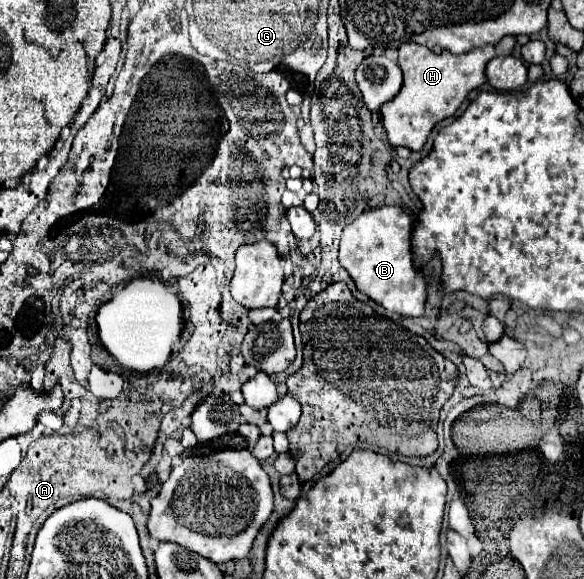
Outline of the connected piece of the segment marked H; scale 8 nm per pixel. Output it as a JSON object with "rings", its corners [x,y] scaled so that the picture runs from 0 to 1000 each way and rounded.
{"rings":[[[872,60],[851,74],[851,92],[848,92],[848,78],[834,78],[834,81],[807,85],[793,95],[776,95],[769,88],[745,95],[738,85],[724,78],[693,74],[683,85],[683,116],[693,133],[690,150],[683,164],[676,164],[670,174],[663,174],[652,185],[656,216],[663,223],[666,247],[673,254],[700,254],[707,261],[717,261],[728,250],[728,240],[735,237],[738,223],[752,209],[776,202],[786,181],[793,178],[793,171],[803,164],[803,157],[830,143],[830,112],[848,95],[872,95],[878,74],[882,64]]]}

